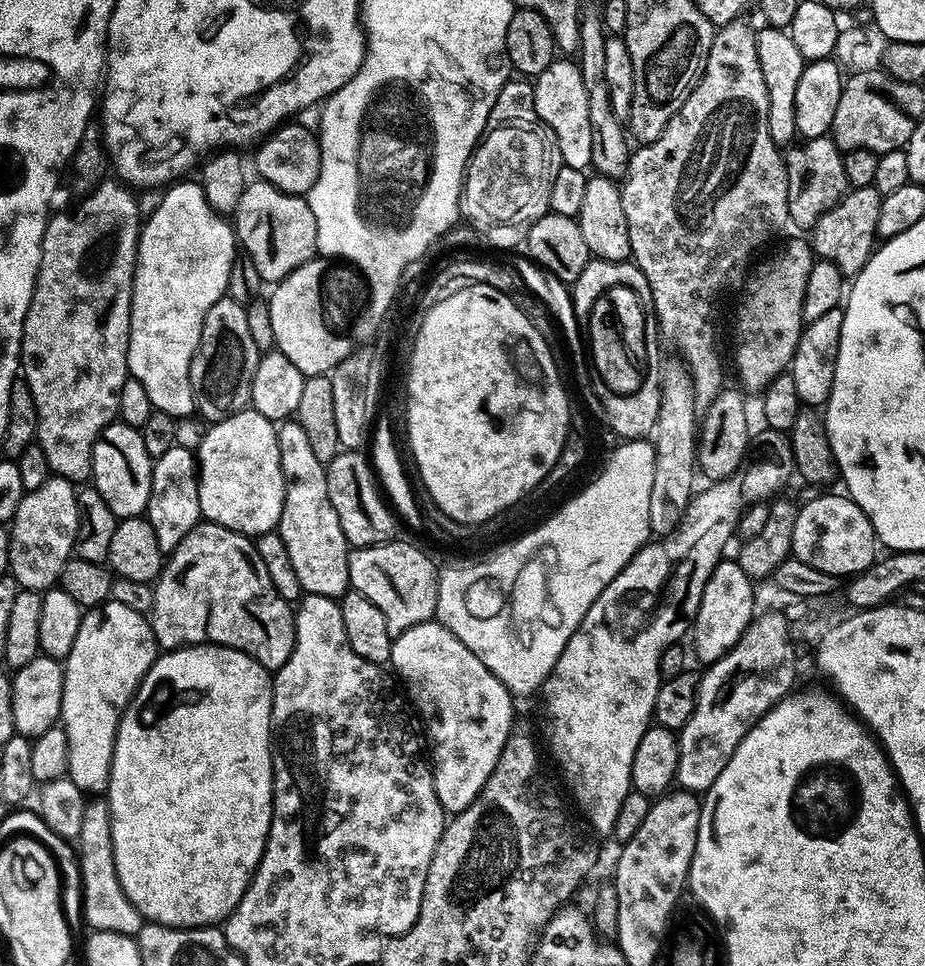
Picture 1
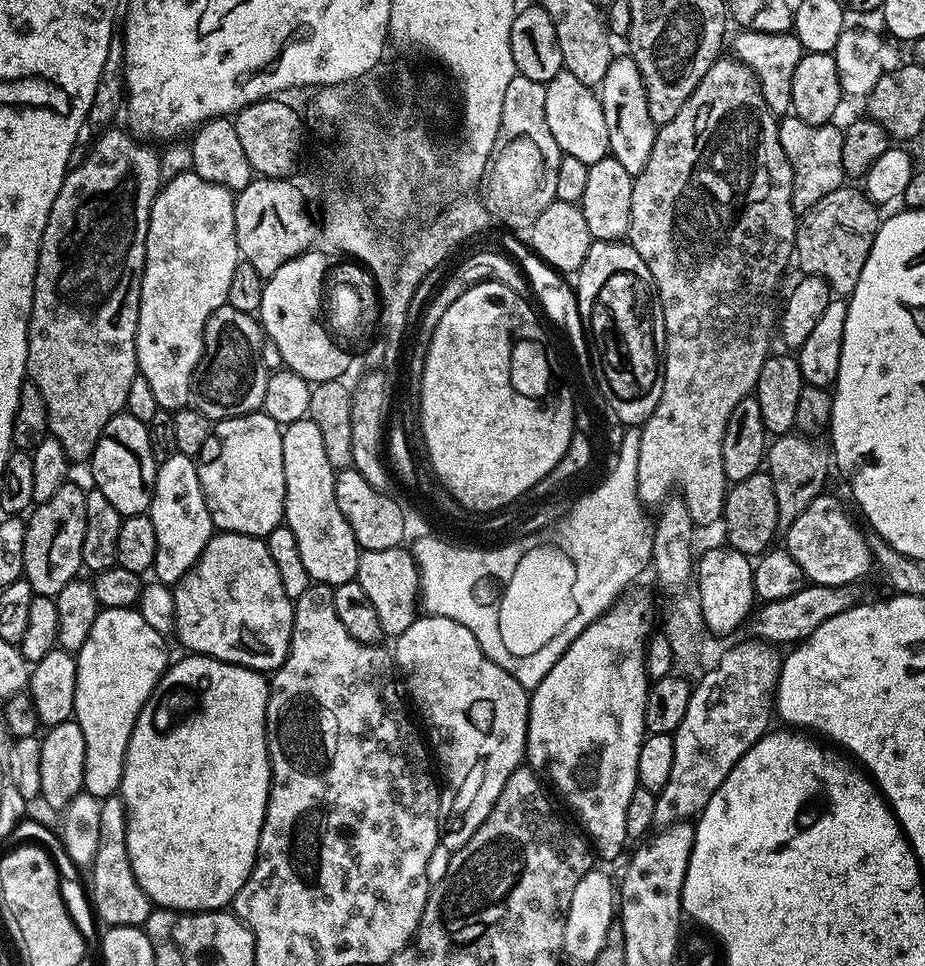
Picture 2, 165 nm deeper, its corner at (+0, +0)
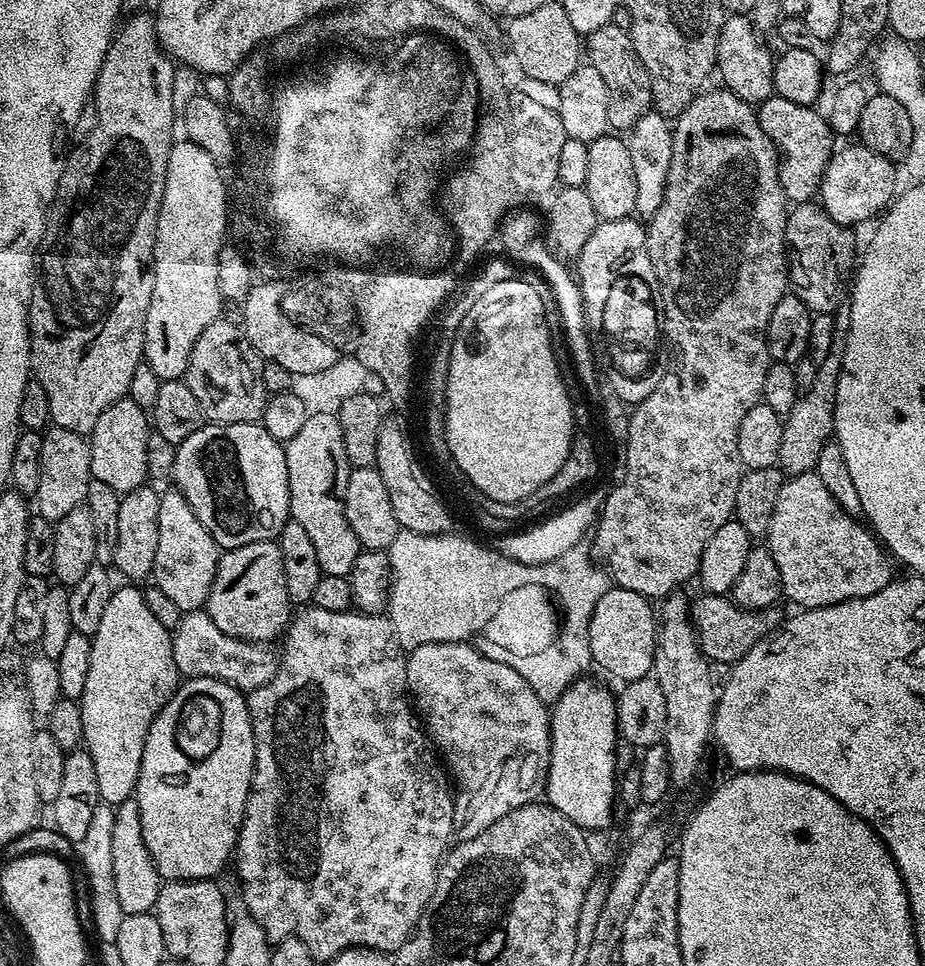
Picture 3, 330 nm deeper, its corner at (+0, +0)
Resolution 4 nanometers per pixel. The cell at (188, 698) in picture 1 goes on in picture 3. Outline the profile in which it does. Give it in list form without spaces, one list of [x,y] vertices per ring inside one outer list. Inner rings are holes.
[[[188,678],[181,683],[175,694],[162,706],[162,710],[154,718],[150,730],[146,734],[146,746],[142,750],[142,766],[138,774],[138,782],[134,798],[138,802],[138,814],[142,814],[142,838],[146,841],[146,850],[150,850],[150,858],[158,870],[161,881],[169,880],[210,880],[219,877],[224,863],[233,859],[236,842],[240,838],[240,824],[244,820],[244,807],[248,801],[248,792],[252,789],[252,771],[256,761],[256,743],[254,730],[248,713],[248,701],[245,693],[233,684],[227,684],[214,678]]]

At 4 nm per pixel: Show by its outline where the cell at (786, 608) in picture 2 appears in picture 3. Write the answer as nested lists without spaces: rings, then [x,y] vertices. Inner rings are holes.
[[[700,594],[697,600],[693,599],[690,604],[692,626],[696,630],[696,640],[700,643],[700,649],[704,651],[709,661],[725,666],[731,666],[737,660],[743,658],[759,640],[775,632],[782,623],[781,609],[771,608],[741,608],[735,600],[727,595],[714,596]]]

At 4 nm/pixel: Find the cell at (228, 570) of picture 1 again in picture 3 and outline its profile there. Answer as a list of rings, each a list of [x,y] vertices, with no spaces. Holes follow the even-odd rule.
[[[263,540],[227,549],[221,555],[220,564],[216,567],[216,577],[210,586],[206,610],[214,626],[218,626],[222,634],[233,636],[236,640],[272,642],[268,640],[274,639],[276,635],[279,637],[287,629],[294,615],[294,605],[288,599],[286,590],[286,574],[282,570],[282,550],[279,543],[276,540]]]

